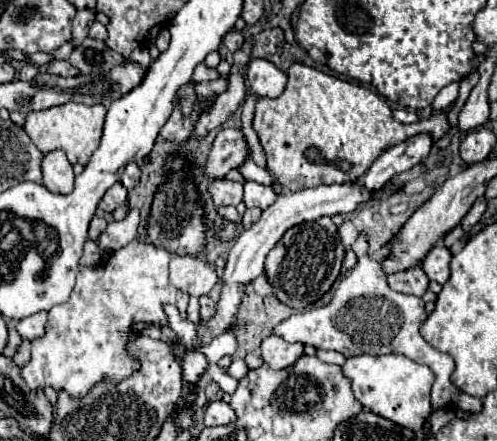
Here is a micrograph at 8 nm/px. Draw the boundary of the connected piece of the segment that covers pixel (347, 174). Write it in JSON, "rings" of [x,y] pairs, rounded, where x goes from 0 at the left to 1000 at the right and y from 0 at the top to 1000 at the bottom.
{"rings":[[[592,143],[579,156],[575,206],[555,224],[519,224],[507,288],[535,347],[539,388],[555,397],[571,429],[604,433],[632,420],[688,420],[708,410],[708,401],[728,397],[765,347],[841,302],[865,302],[865,311],[881,320],[905,297],[905,274],[901,256],[889,252],[829,283],[801,279],[777,224],[757,206]]]}

